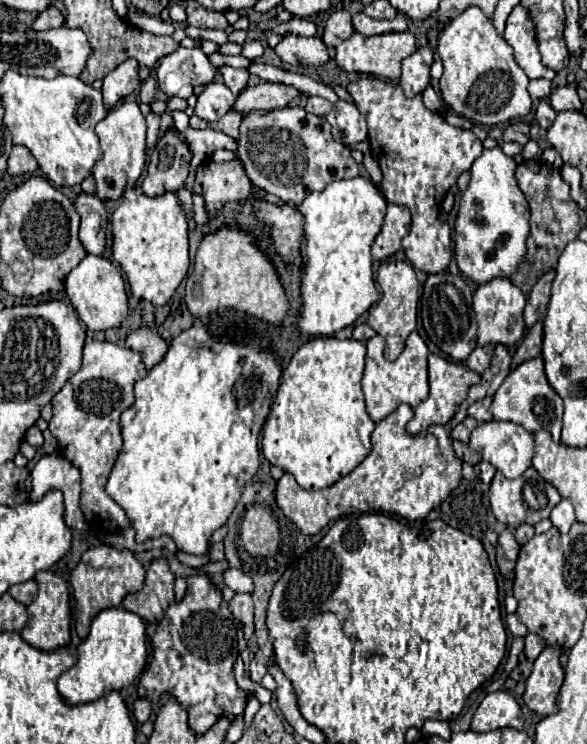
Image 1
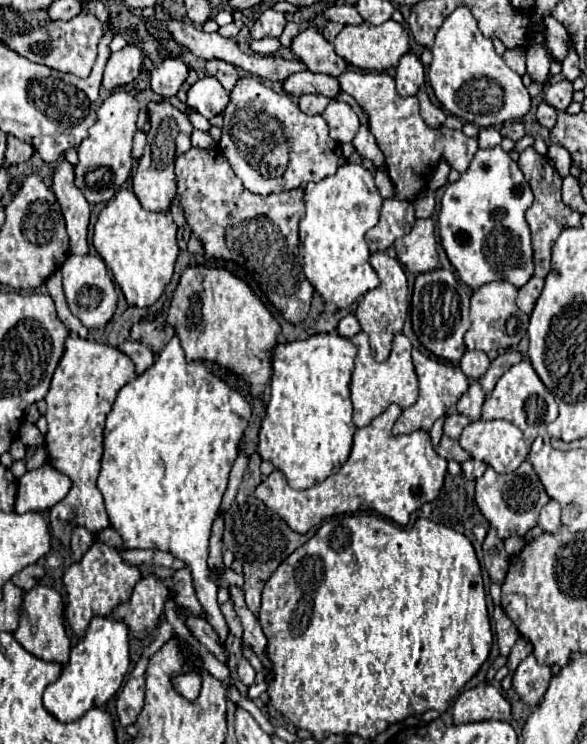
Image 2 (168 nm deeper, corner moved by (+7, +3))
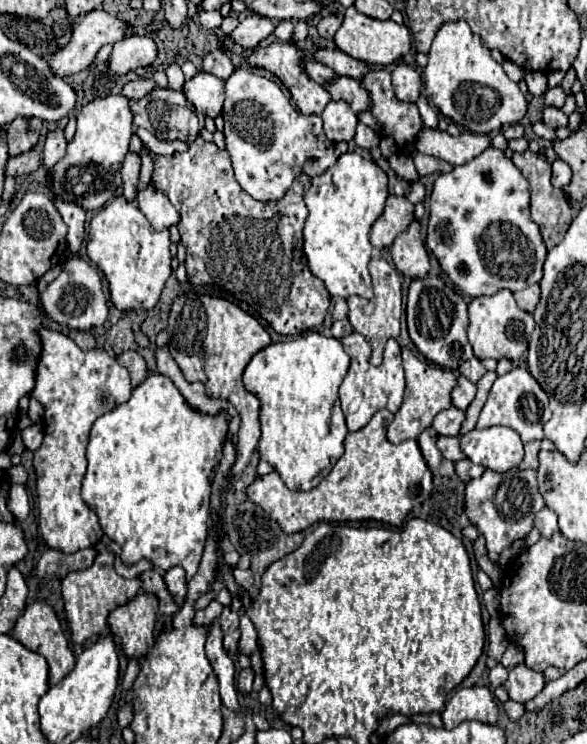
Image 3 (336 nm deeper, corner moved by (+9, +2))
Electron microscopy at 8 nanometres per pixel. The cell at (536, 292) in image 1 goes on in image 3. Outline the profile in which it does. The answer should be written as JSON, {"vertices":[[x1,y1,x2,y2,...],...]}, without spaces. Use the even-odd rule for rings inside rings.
{"vertices":[[533,284,533,286,527,286,519,292,515,292,515,300,517,300,517,306,521,310,531,314,539,302,539,284]]}

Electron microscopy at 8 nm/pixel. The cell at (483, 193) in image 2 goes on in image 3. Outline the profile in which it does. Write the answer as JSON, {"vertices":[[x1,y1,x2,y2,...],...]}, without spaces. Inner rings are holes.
{"vertices":[[487,148,471,162,455,166,435,180,429,196,427,246,461,292,469,296,495,294,501,288,515,292,541,280,547,250,541,242,537,224,529,218,529,194,529,182,517,170,513,160,497,148]]}

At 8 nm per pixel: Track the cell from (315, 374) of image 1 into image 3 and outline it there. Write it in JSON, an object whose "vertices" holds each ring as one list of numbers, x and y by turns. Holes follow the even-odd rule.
{"vertices":[[307,332,307,334,301,334,299,338,265,346,251,358,251,362,245,368,243,382,247,390,255,392,257,398,261,400,261,414,259,414,261,418,261,438,259,438,261,460,269,462,279,472,279,476,283,478,289,490,299,490,301,484,311,482,313,478,329,470,333,462,343,456,343,450,345,450,343,440,349,430,345,424,345,416,341,410,337,390,349,370,349,362,351,358,343,350,341,340,331,338,331,336,327,338,319,332]]}

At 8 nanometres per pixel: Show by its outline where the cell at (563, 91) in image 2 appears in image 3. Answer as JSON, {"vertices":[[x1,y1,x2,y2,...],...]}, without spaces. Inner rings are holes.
{"vertices":[[557,86,557,88,549,88,549,90,543,94,543,100,545,100,545,106,563,108,563,104,565,104,565,100,567,100,567,94,563,92,561,86]]}

